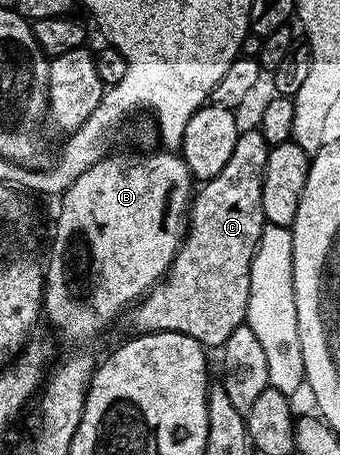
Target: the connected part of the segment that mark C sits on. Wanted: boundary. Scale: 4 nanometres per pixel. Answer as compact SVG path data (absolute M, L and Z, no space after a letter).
M245 128L238 143L234 143L234 155L230 155L226 167L222 167L218 175L199 186L190 206L188 232L176 258L172 260L172 266L163 279L143 299L137 301L127 314L126 322L133 329L133 334L181 333L190 335L199 345L223 347L235 329L245 324L250 299L251 263L266 226L262 211L262 183L269 148L259 128Z

